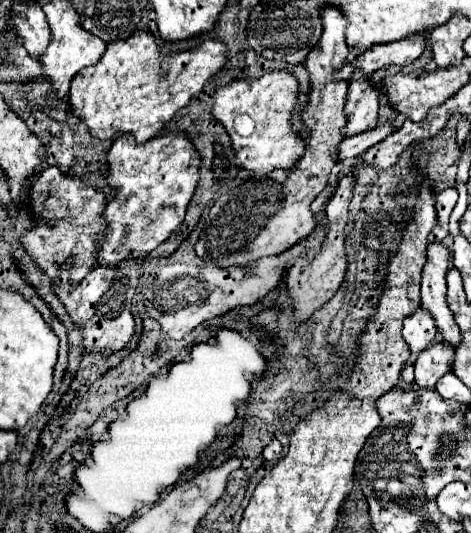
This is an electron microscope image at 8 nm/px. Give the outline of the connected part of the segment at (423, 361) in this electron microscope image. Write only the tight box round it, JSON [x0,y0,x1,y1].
[414,343,454,389]

